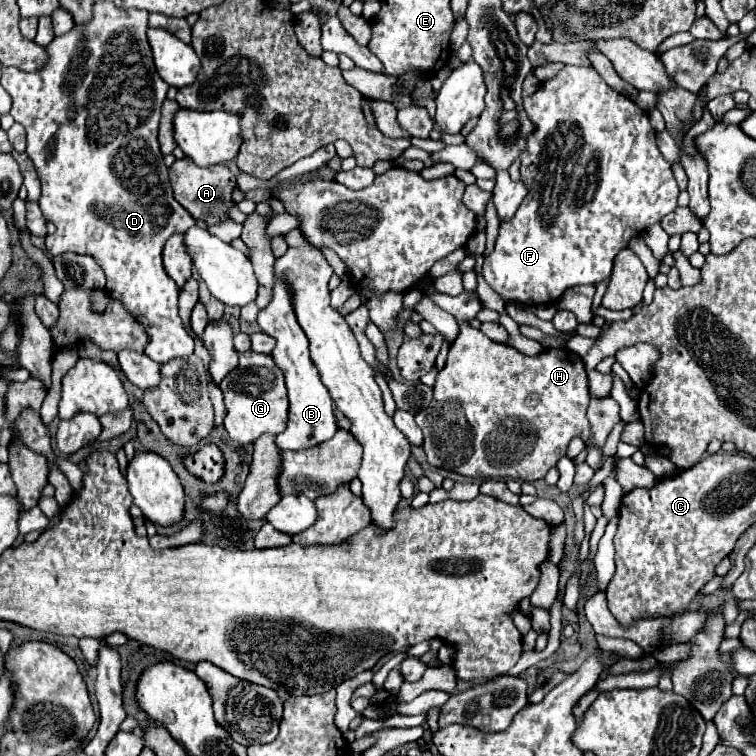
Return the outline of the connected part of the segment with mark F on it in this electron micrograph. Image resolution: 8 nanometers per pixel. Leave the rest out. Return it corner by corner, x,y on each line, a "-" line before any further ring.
565,65
533,95
525,97
523,107
535,125
525,155
521,155
521,181
527,187
527,197
513,219
501,223
495,249
483,263
483,279
503,303
541,305
557,301
569,287
599,285
609,279
613,259
627,247
629,239
675,211
679,187
669,161
657,149
655,129
647,113
611,89
593,65

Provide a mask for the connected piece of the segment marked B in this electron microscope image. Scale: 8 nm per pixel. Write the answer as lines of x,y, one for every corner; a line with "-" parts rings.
275,275
275,287
273,287
273,299
265,309
259,311
257,323
259,327
277,339
275,349
271,351
275,363
285,373
285,383
289,391
289,423
287,429
275,437
275,443
281,451
285,449
307,449
313,445
319,445
327,439
331,439
337,431
335,415
333,415
333,401
329,391
323,387
319,373
309,357
309,341
305,339
305,333
301,331
301,325
297,323
297,315
293,315
293,295
291,287
285,279

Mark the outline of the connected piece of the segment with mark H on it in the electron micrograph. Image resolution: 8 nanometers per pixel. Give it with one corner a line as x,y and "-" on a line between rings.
429,281
423,293
437,307
451,313
461,327
447,363
437,375
433,401
414,416
423,431
427,463
441,469
447,465
469,479
481,475
485,479
537,481
565,455
569,441
581,435
588,452
586,462
599,470
602,450
589,443
591,431
585,417
589,381
581,357
565,347
545,349
529,357
511,345
485,337
467,323
483,309
475,291
449,297
433,291
433,281

